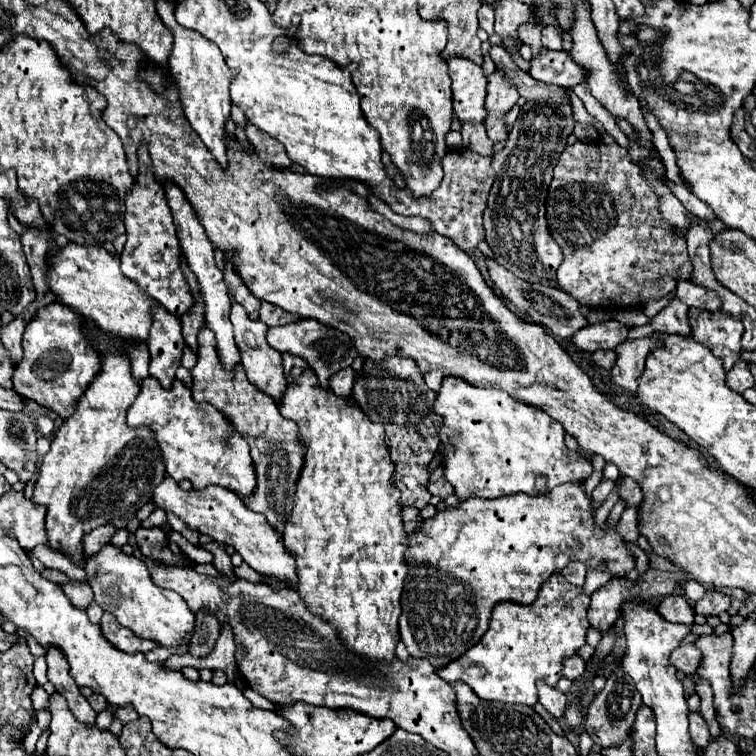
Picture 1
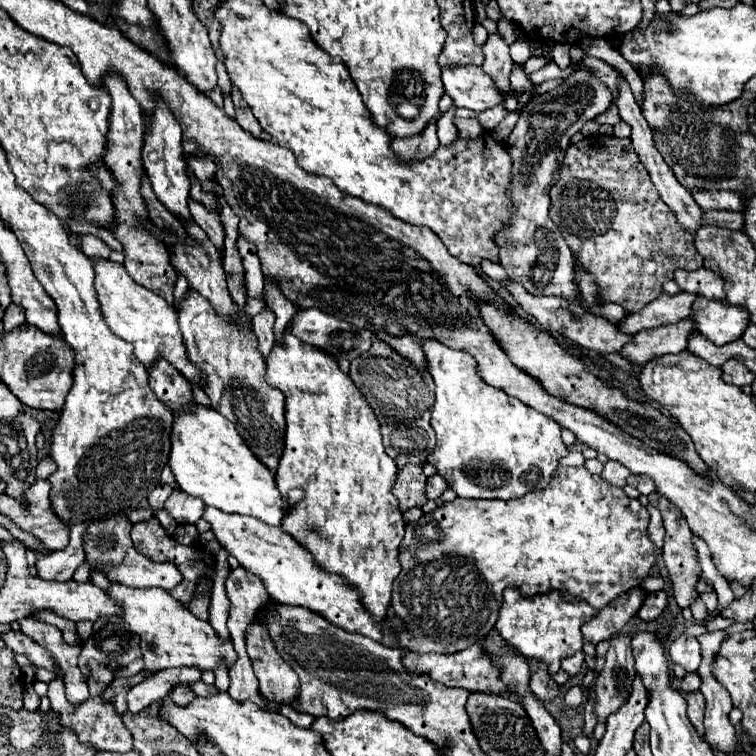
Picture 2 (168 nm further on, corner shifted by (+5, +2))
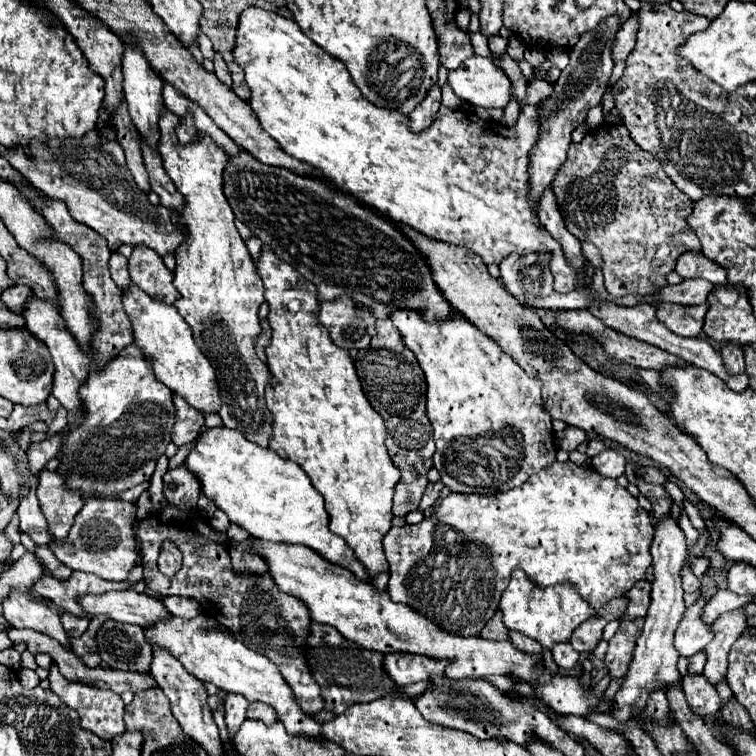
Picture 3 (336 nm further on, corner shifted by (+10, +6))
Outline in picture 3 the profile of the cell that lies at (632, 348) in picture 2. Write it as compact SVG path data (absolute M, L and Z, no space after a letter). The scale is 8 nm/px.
M659 304L657 306L657 320L661 320L671 332L677 336L697 336L705 322L705 312L709 304L701 306L683 306L683 304Z

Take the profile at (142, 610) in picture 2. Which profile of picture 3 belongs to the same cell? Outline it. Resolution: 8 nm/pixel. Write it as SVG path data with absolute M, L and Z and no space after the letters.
M197 616L193 620L171 618L161 620L159 624L147 626L145 636L149 644L163 646L177 656L177 660L185 666L185 670L201 682L211 682L219 690L229 694L241 694L249 702L263 702L269 704L277 712L277 720L287 728L289 734L299 734L305 738L321 738L321 724L311 714L305 714L299 704L295 702L293 690L283 680L279 668L265 658L261 652L253 652L245 644L241 644L225 626L217 624L211 616Z

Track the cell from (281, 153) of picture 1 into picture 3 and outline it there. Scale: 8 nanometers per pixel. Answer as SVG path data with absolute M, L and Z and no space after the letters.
M215 52L215 58L213 58L213 66L215 66L215 74L217 74L217 78L221 80L221 82L225 82L227 86L231 86L231 72L229 72L229 68L227 68L227 64L223 62L223 58Z

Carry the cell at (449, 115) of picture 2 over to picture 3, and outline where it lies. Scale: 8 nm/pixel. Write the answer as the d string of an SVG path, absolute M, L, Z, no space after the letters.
M445 84L442 88L442 99L441 103L448 108L457 108L459 103L459 108L461 108L464 104L464 101L460 99L455 93L453 92L452 88Z

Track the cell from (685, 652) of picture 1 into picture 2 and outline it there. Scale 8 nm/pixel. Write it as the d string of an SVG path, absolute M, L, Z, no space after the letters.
M678 636L670 648L668 648L668 656L674 664L680 664L688 674L698 672L698 664L702 662L702 654L700 654L700 644L696 638L692 636Z

